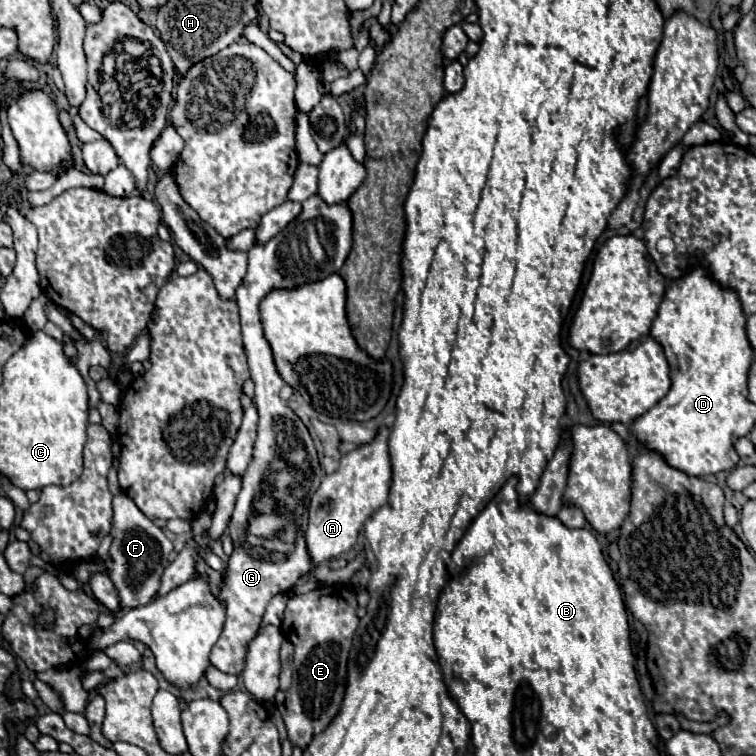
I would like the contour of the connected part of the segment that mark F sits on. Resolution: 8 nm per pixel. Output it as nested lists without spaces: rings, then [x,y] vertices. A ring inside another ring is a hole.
[[[123,493],[113,497],[113,517],[111,517],[111,547],[109,547],[109,559],[105,561],[105,569],[109,571],[109,577],[117,589],[119,595],[119,609],[111,611],[107,615],[99,615],[97,627],[107,629],[113,625],[121,609],[135,609],[151,603],[157,597],[163,569],[167,567],[167,555],[173,551],[173,543],[165,537],[165,533],[153,525],[151,519],[147,519],[137,505]]]

